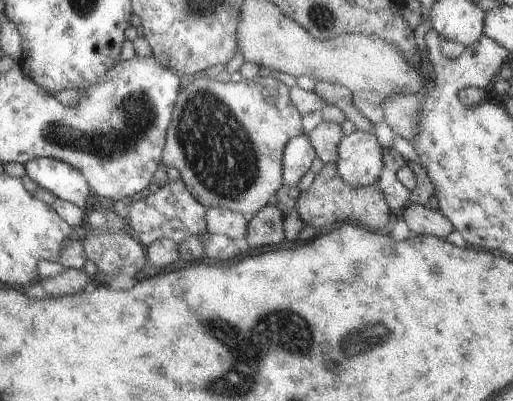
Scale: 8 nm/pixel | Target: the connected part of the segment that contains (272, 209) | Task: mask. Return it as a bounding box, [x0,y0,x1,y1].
[242,201,284,249]

